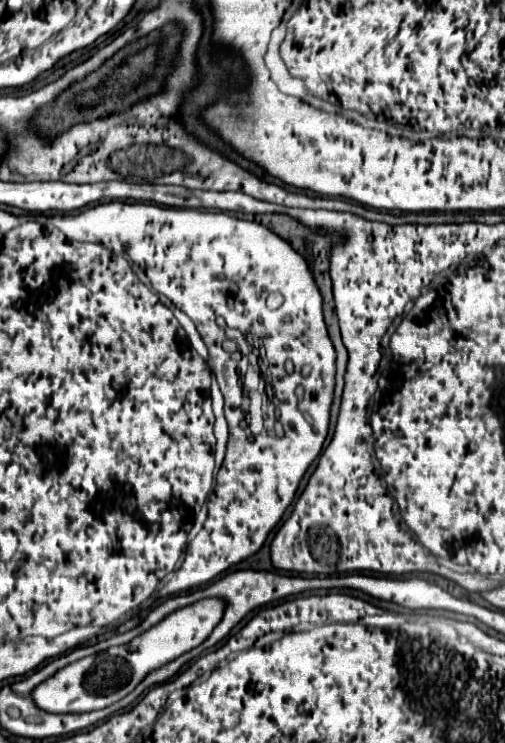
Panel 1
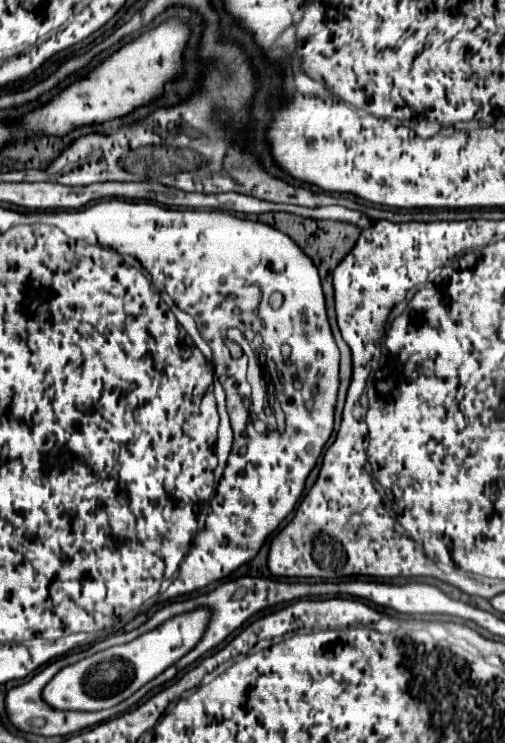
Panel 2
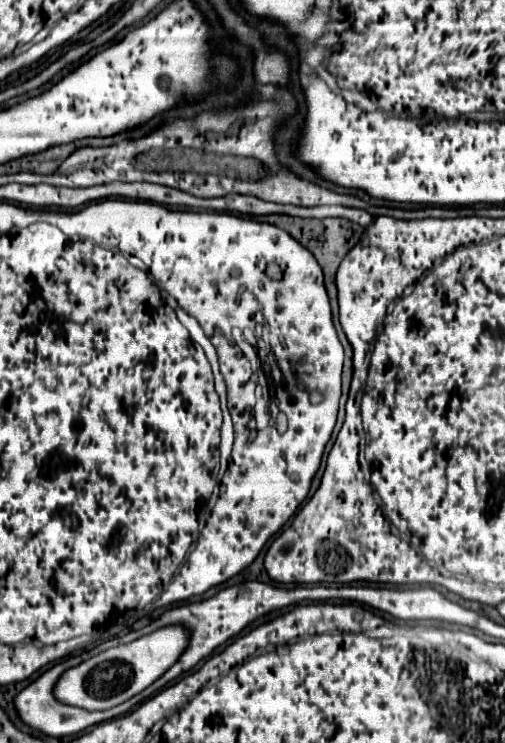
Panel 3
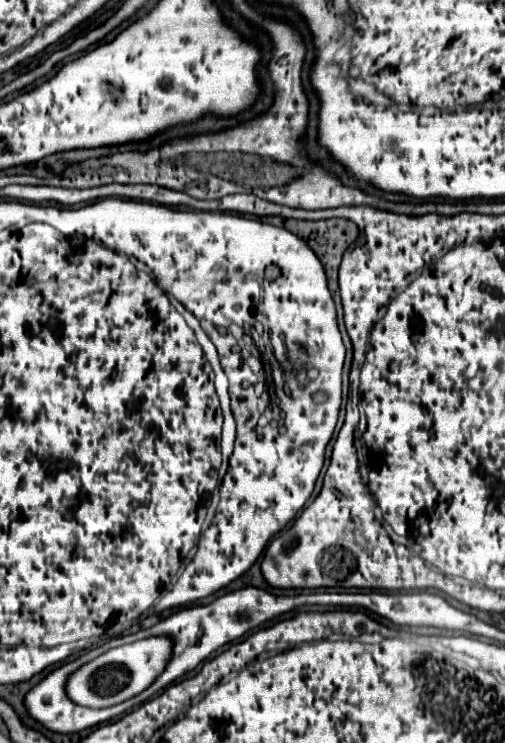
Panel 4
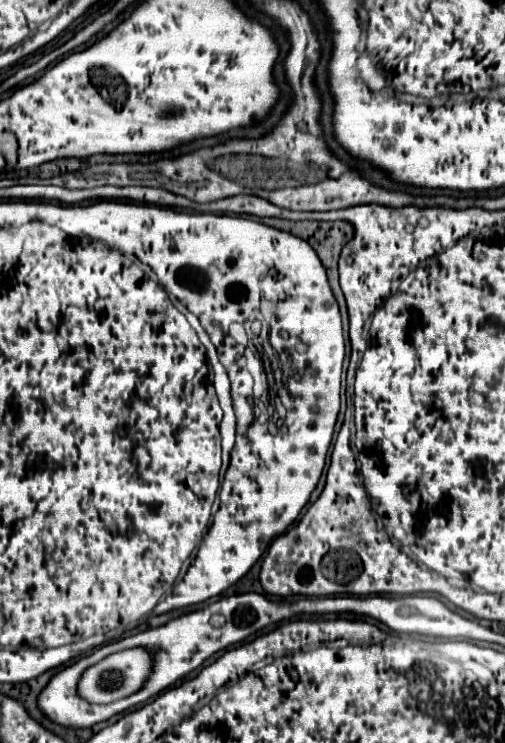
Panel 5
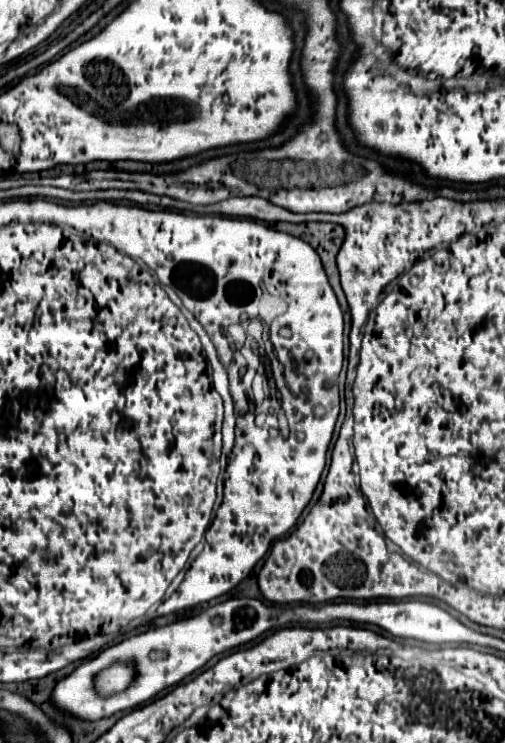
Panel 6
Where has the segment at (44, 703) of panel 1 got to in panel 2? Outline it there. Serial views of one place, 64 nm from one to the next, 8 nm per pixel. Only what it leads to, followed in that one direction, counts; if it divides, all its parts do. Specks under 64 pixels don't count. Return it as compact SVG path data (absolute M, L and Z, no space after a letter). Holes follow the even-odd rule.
M206 606L194 608L192 612L170 618L156 630L150 630L128 644L112 646L104 652L98 652L96 656L70 664L62 668L44 686L42 700L54 710L92 712L112 708L126 700L128 696L132 696L140 686L144 686L144 682L150 682L152 678L156 678L156 674L162 674L168 666L172 666L172 662L178 662L184 654L188 654L188 650L192 650L202 640L210 616L212 616L210 608Z

